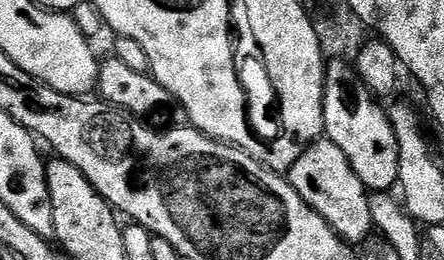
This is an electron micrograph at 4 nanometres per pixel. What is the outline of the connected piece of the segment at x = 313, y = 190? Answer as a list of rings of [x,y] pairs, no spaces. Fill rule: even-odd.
[[[320,137],[314,143],[308,143],[285,177],[305,203],[337,232],[340,239],[361,243],[372,232],[374,224],[367,187],[361,177],[353,173],[349,157],[345,157],[345,153],[341,153],[331,139]]]

